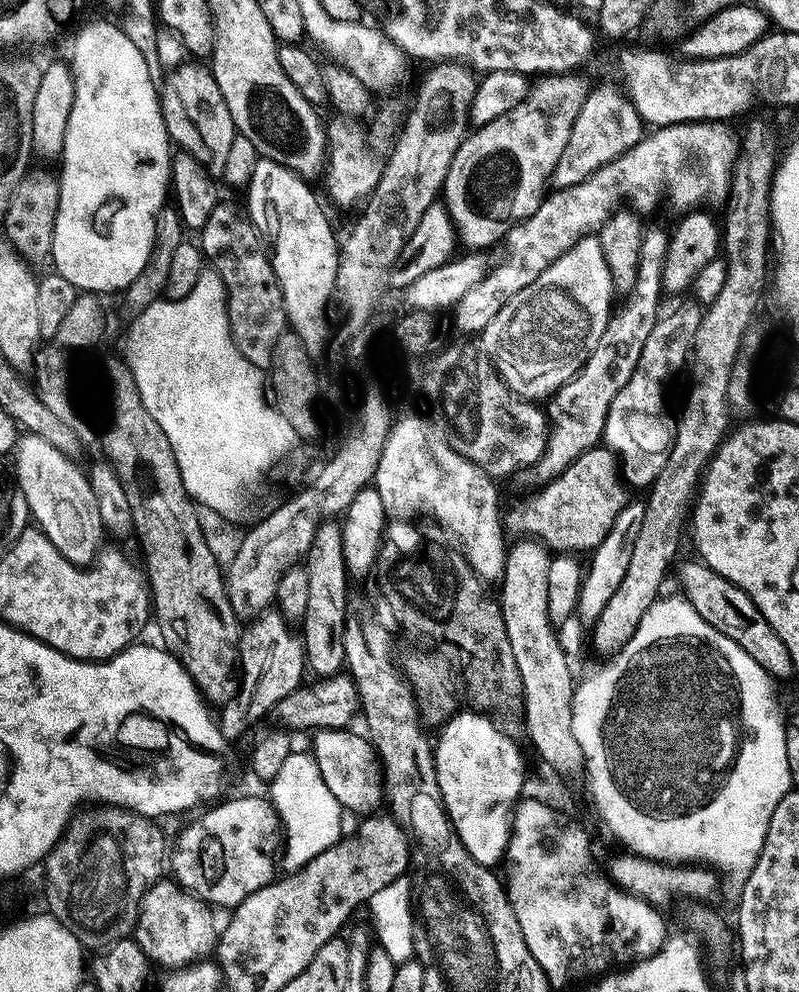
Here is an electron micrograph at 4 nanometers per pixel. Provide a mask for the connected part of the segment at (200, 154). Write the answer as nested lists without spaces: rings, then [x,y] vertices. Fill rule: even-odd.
[[[183,62],[171,69],[163,77],[162,83],[158,88],[160,98],[160,113],[166,122],[171,143],[177,149],[194,154],[198,162],[213,178],[220,178],[224,172],[224,167],[228,164],[228,155],[232,152],[232,147],[238,141],[238,133],[234,126],[234,118],[230,118],[230,110],[226,106],[226,98],[222,98],[222,90],[218,90],[218,82],[214,82],[214,74],[211,67],[204,62]]]

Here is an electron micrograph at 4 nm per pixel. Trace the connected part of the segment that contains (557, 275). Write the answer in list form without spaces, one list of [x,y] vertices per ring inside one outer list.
[[[596,234],[584,236],[566,254],[562,254],[562,258],[542,270],[542,274],[538,274],[538,279],[530,282],[526,290],[518,290],[518,294],[514,294],[514,298],[510,298],[510,302],[506,302],[506,306],[490,318],[484,331],[479,333],[479,347],[513,397],[533,402],[547,401],[579,372],[586,358],[590,358],[594,346],[598,346],[598,338],[602,338],[602,330],[606,330],[608,318],[614,312],[612,296],[614,289],[610,268],[606,266],[606,258],[602,254],[600,237]]]

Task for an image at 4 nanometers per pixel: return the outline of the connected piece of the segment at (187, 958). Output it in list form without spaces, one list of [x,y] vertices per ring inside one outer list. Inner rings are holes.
[[[161,878],[149,888],[140,903],[134,939],[140,949],[164,970],[189,967],[216,951],[218,923],[212,917],[213,909],[172,878]]]

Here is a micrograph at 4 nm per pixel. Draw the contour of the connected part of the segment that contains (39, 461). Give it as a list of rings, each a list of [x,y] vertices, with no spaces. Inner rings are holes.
[[[24,434],[16,441],[14,471],[18,486],[26,494],[31,519],[40,531],[54,542],[54,546],[72,564],[88,566],[97,559],[100,543],[106,533],[99,513],[98,498],[91,489],[85,469],[80,469],[75,459],[66,457],[61,450],[40,436]]]

